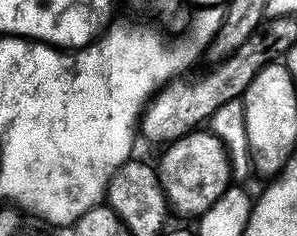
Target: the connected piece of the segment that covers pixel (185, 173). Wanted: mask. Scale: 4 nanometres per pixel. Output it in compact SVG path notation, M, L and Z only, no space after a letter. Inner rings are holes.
M195 130L183 140L169 145L162 156L162 165L157 165L158 177L162 179L162 189L175 213L182 216L205 216L222 195L232 187L231 156L225 145L210 130Z

